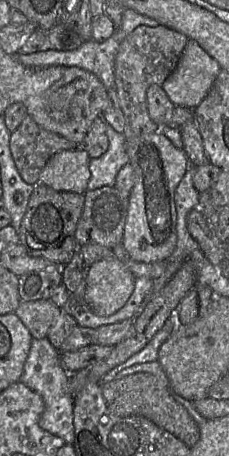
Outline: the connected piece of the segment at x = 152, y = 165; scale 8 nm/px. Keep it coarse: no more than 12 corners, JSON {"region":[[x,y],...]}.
{"region":[[160,131],[126,141],[134,185],[122,245],[167,260],[191,163]]}

